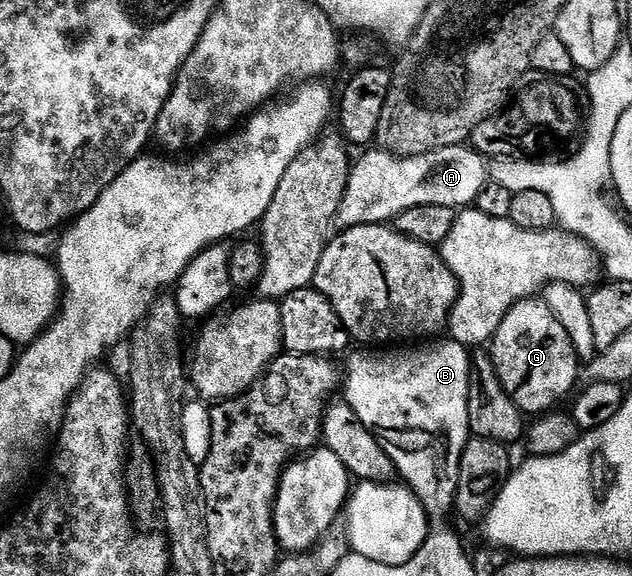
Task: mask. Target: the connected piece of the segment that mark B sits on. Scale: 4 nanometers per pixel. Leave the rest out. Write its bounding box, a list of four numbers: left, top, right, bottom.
[344,338,472,460]

